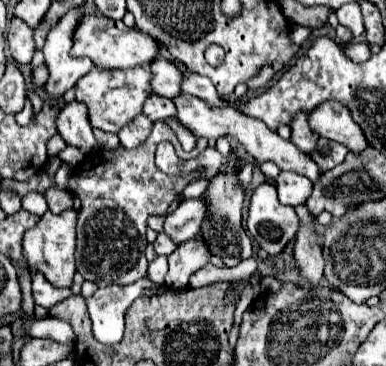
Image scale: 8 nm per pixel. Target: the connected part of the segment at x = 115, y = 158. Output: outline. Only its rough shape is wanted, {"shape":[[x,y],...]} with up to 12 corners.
{"shape":[[156,144],[94,150],[72,170],[76,268],[98,286],[146,276],[146,218],[196,174],[168,176]]}

